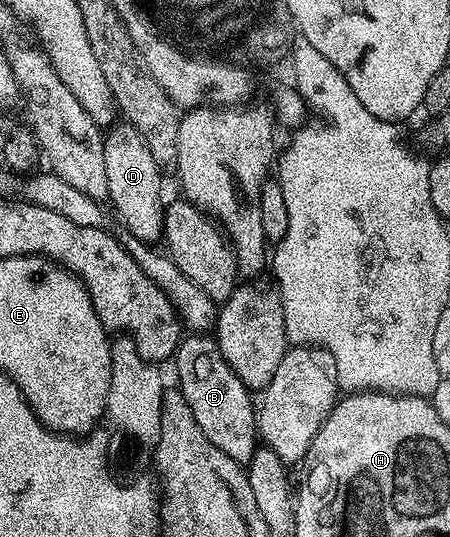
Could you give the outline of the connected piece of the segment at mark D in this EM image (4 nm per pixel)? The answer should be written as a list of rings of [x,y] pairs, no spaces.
[[[115,123],[105,130],[103,139],[104,172],[108,175],[108,201],[113,212],[118,212],[118,217],[125,229],[130,231],[136,239],[155,243],[161,242],[164,237],[162,218],[164,216],[164,200],[162,201],[162,173],[156,159],[152,157],[151,151],[145,145],[140,131],[127,123]]]

